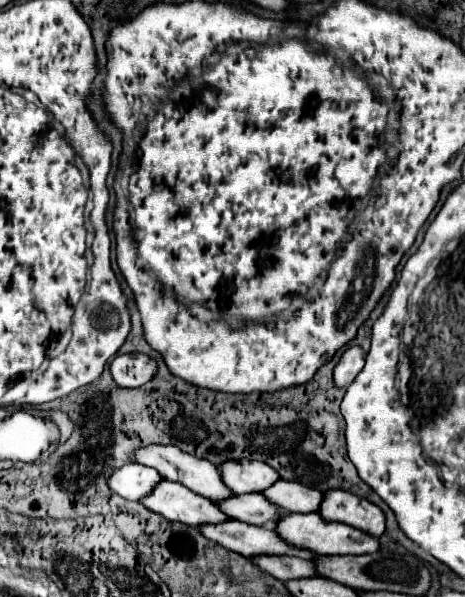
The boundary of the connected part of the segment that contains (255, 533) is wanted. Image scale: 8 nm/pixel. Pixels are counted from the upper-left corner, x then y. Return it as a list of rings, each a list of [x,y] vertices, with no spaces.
[[[226,520],[218,524],[200,524],[200,534],[204,538],[224,546],[226,550],[238,552],[242,556],[254,556],[254,554],[294,554],[304,560],[314,558],[316,554],[310,554],[306,550],[290,550],[286,542],[274,534],[268,526],[250,526],[238,520]]]

